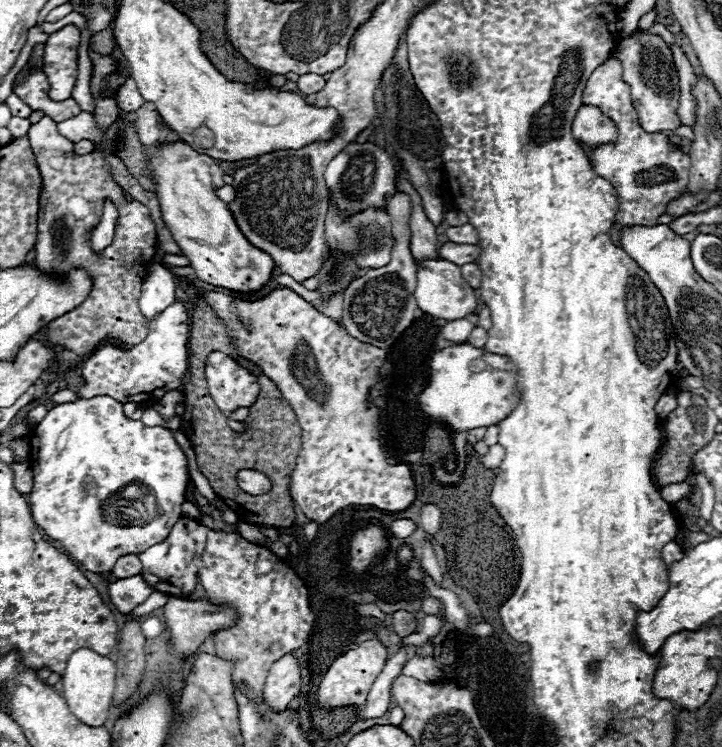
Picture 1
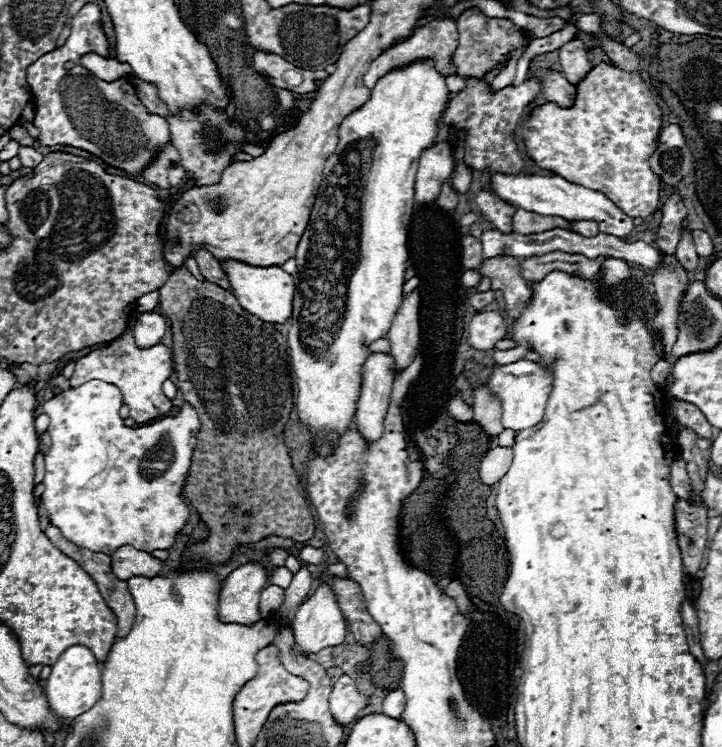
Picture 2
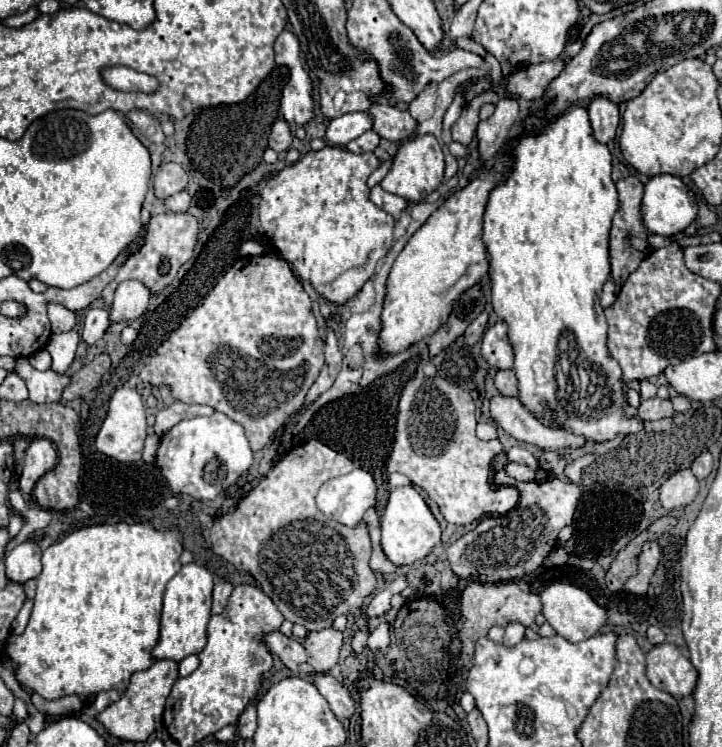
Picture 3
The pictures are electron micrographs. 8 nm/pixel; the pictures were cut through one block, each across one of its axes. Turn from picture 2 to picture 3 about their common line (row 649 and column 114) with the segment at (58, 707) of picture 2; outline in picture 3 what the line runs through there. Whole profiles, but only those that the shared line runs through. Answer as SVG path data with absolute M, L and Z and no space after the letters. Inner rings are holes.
M116 66L116 68L106 68L102 70L102 76L106 80L108 86L116 88L116 90L142 90L142 92L154 92L158 88L158 80L148 76L148 74L140 74L136 70L124 68L124 66Z

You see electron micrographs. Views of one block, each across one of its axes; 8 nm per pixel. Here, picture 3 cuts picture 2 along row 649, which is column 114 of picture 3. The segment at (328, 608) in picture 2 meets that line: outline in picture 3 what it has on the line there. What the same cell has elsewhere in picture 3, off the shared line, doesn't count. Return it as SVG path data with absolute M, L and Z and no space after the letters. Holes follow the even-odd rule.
M122 282L116 288L114 302L110 306L110 320L112 322L132 322L140 318L148 308L150 292L142 282Z

